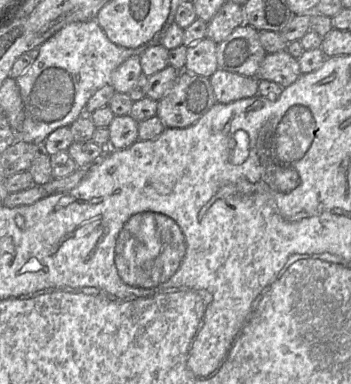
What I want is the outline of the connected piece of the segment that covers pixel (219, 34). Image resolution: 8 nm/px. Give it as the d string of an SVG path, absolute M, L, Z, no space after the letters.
M225 2L207 23L207 36L215 43L223 41L235 28L245 23L243 6Z

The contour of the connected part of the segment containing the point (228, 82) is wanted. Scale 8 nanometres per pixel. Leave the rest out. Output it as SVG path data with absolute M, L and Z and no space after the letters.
M217 69L209 79L218 103L230 103L259 95L259 80L255 77Z

